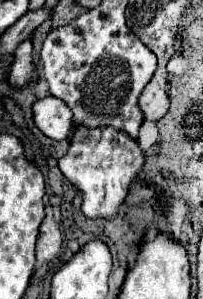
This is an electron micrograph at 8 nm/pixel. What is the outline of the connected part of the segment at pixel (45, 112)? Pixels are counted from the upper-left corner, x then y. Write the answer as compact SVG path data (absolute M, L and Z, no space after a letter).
M53 96L37 100L33 104L33 114L35 114L37 128L45 136L49 136L53 140L67 138L67 134L71 130L71 110L63 100L53 98Z

